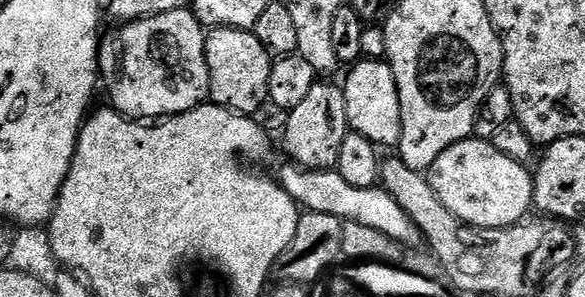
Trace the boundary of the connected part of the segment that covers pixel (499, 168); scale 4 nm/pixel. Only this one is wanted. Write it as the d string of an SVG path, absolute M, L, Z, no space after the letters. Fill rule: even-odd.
M470 138L443 150L429 167L431 190L463 222L476 228L509 228L520 224L534 207L533 172L495 150L492 142Z

